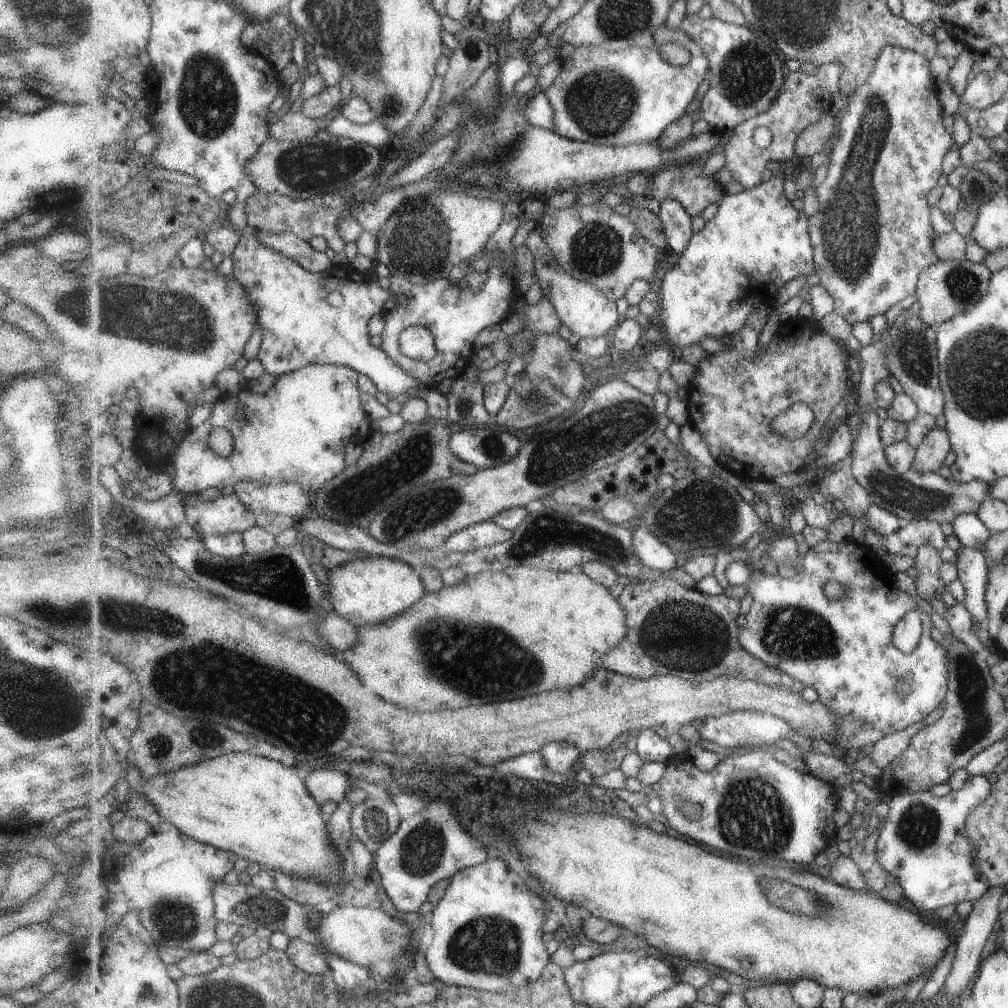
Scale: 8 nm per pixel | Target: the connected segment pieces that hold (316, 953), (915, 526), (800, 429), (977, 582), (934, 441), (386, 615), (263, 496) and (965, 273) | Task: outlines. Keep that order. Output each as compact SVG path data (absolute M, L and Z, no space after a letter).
M293 939L286 948L295 966L309 974L323 975L330 973L328 956L313 943L303 939Z
M922 518L922 520L910 521L910 523L896 533L905 545L915 545L921 548L924 544L932 544L937 550L946 547L947 538L943 534L943 528L937 521Z
M795 403L771 423L771 430L783 438L794 441L807 434L815 422L815 413L805 403Z
M962 547L955 565L967 591L963 604L969 614L985 626L988 618L986 592L990 578L986 552L979 547Z
M934 428L917 449L911 469L920 473L937 473L952 450L948 432Z
M361 556L327 570L328 594L333 610L357 628L381 624L418 603L426 592L421 572L402 560L384 556Z
M245 481L235 485L237 496L257 516L275 513L301 519L301 514L311 507L312 498L297 483L264 485L255 481Z
M944 261L927 267L918 280L915 296L920 304L920 319L927 326L940 326L979 302L990 287L991 270L983 263Z

